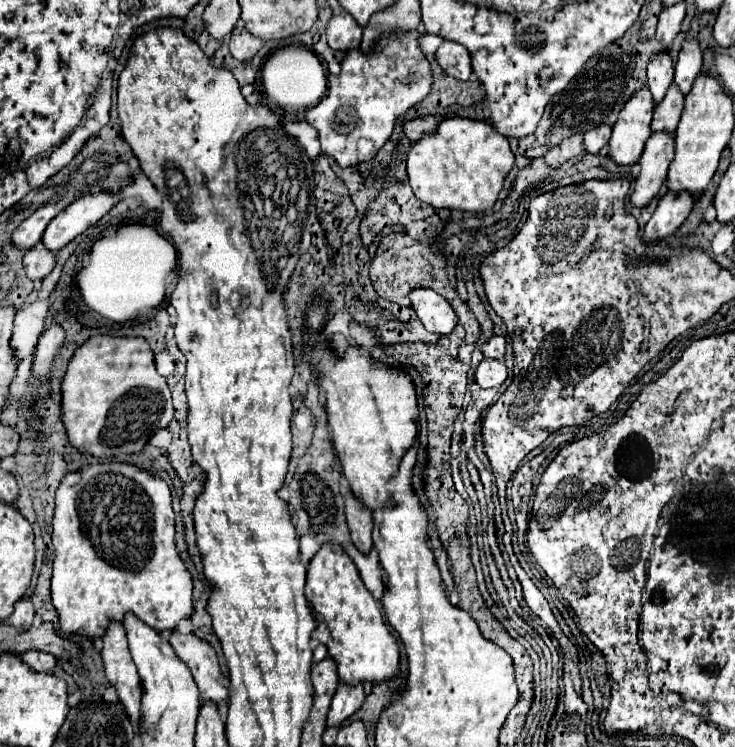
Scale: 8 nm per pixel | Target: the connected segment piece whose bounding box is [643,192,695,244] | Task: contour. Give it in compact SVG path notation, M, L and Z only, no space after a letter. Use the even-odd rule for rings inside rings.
M667 192L659 200L657 210L653 212L651 220L645 224L643 240L647 244L653 244L653 242L657 242L661 238L667 238L673 232L677 232L677 228L689 216L689 212L693 208L693 202L695 202L693 196L687 194L687 192L679 192L679 194Z

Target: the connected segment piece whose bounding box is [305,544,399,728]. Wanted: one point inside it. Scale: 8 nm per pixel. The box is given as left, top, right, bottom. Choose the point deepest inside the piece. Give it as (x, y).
(351, 625)

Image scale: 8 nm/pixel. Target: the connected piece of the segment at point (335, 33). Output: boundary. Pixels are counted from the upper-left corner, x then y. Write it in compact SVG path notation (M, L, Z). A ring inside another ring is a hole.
M339 10L339 14L333 14L327 24L327 42L333 50L357 50L361 44L361 26L353 20L351 14Z

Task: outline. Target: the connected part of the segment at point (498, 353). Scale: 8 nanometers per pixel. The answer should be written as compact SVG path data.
M493 336L493 338L489 338L489 340L481 346L483 356L485 356L485 358L503 360L503 356L505 356L505 344L507 344L505 336Z

